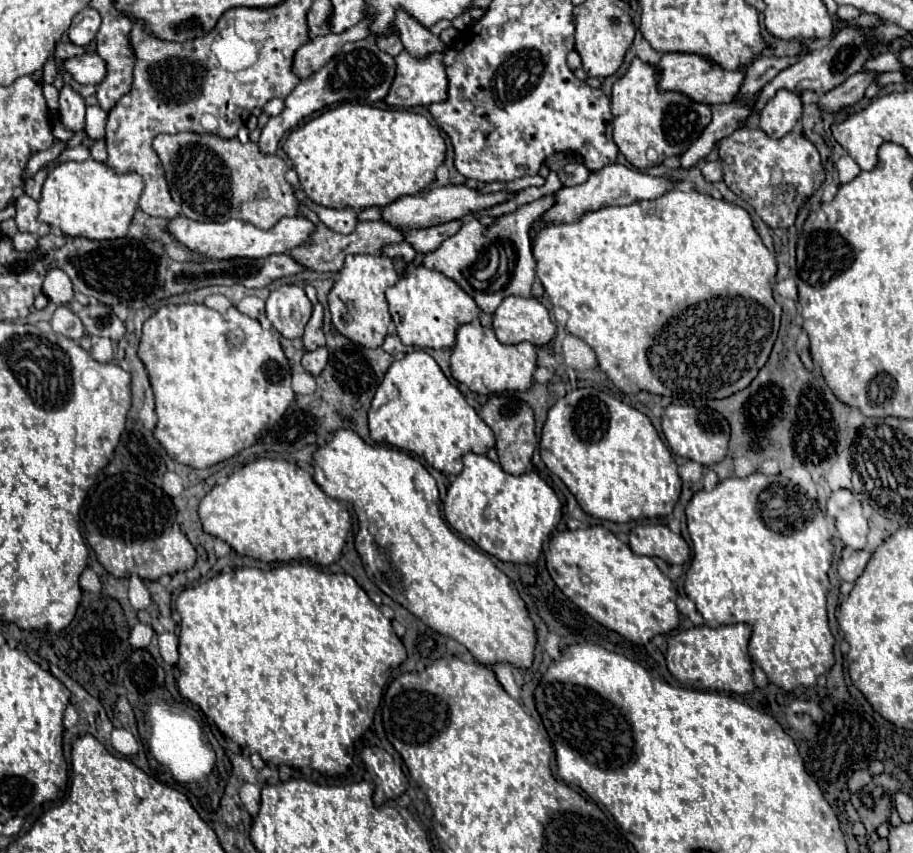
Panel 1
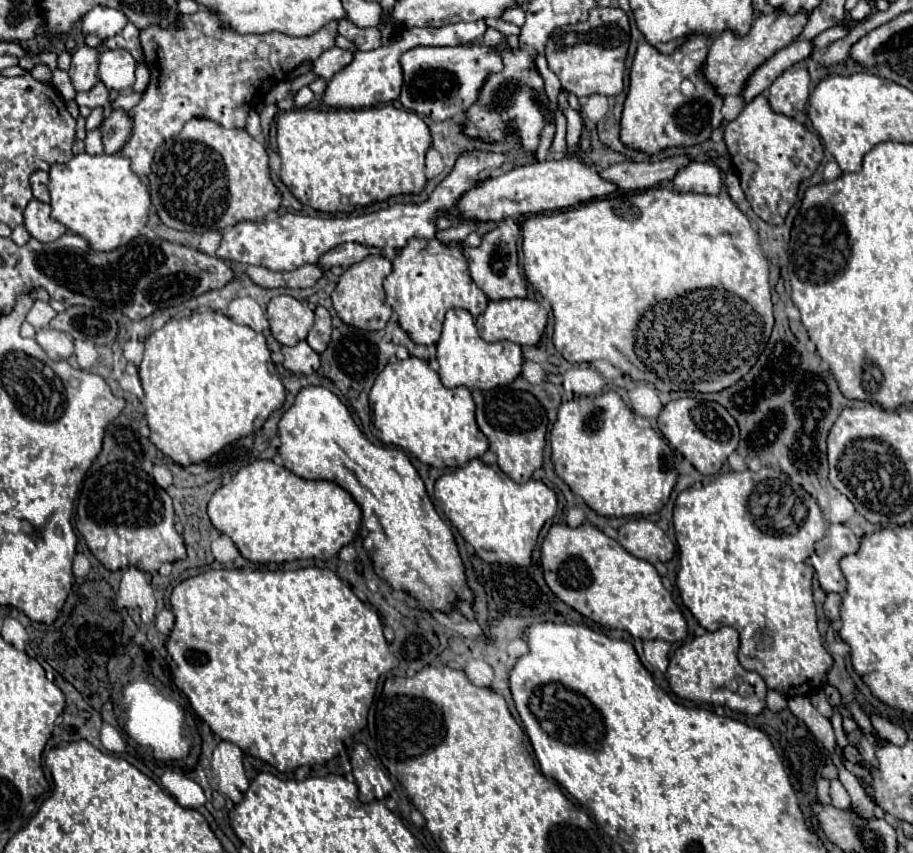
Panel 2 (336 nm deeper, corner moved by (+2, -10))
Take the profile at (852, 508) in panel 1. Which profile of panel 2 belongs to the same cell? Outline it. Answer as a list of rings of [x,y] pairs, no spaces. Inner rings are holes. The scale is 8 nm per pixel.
[[[830,525],[822,541],[816,543],[816,553],[812,555],[812,565],[816,569],[822,589],[842,593],[846,589],[846,579],[840,569],[840,559],[844,555],[856,553],[860,539],[846,525]]]

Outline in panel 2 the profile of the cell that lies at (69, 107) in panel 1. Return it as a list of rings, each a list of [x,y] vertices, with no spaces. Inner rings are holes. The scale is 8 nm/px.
[[[78,47],[72,53],[72,65],[70,65],[70,79],[76,91],[90,91],[96,83],[96,65],[98,65],[98,51],[92,47]]]

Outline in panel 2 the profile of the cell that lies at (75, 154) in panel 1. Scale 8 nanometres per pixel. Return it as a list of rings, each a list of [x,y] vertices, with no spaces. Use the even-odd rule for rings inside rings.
[[[96,129],[96,131],[90,131],[88,135],[86,135],[86,139],[84,139],[84,143],[86,143],[86,153],[88,155],[100,155],[104,149],[102,149],[102,139],[100,139],[100,131]]]

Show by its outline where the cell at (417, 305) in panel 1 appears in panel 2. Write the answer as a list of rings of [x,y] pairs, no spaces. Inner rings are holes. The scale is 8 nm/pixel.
[[[410,239],[392,265],[394,271],[384,279],[386,303],[398,313],[400,327],[416,345],[430,347],[438,343],[448,309],[466,309],[472,317],[478,317],[488,305],[486,295],[474,285],[468,273],[460,245],[444,245],[438,239]]]

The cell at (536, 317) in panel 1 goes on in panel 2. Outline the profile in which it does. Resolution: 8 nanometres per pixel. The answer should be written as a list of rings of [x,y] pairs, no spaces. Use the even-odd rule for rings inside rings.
[[[504,299],[504,301],[490,301],[486,311],[476,319],[478,333],[484,341],[514,341],[518,345],[536,345],[546,329],[548,313],[532,299]]]

